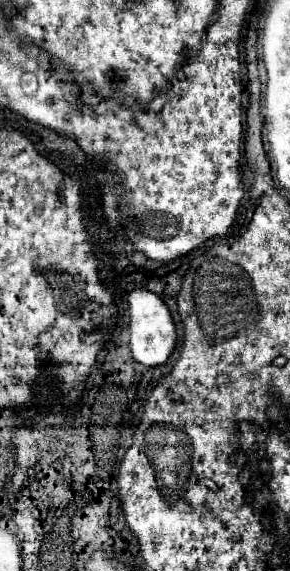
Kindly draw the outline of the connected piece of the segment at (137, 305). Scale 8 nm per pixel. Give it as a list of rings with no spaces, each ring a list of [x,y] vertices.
[[[133,289],[127,295],[129,301],[129,313],[131,313],[131,321],[129,321],[129,349],[135,361],[147,365],[147,367],[155,367],[155,365],[163,365],[169,355],[175,349],[175,325],[171,319],[169,309],[165,307],[165,303],[151,291],[147,289]]]

